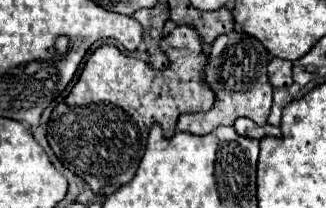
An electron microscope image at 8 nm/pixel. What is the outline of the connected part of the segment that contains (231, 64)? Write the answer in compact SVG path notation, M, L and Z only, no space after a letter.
M232 30L230 34L218 36L216 42L212 44L210 58L204 70L206 84L216 96L214 108L202 114L198 112L198 114L180 116L178 130L202 136L202 134L210 134L218 126L232 126L240 116L254 120L258 126L264 126L272 106L272 86L268 84L268 72L266 72L270 58L272 56L266 52L266 48L256 38L244 32Z

